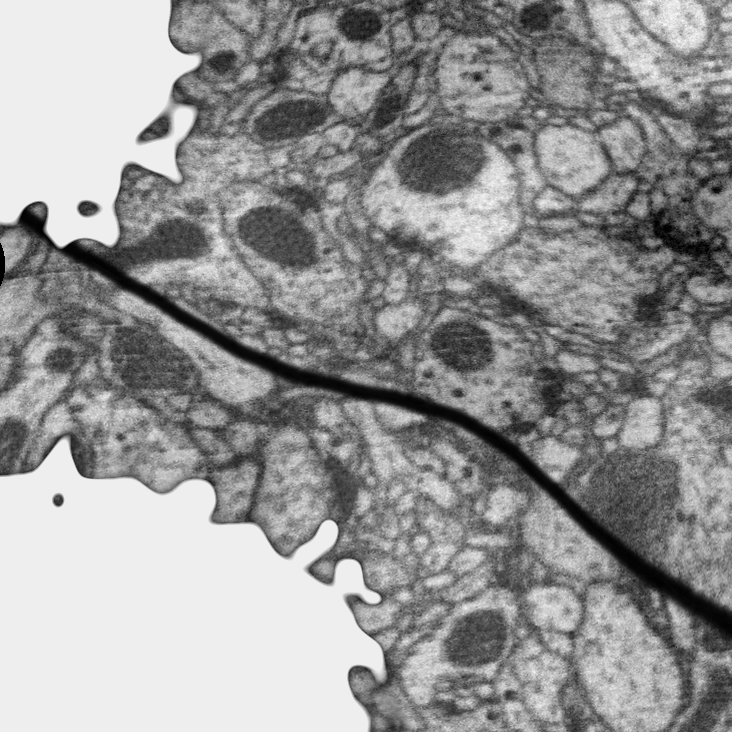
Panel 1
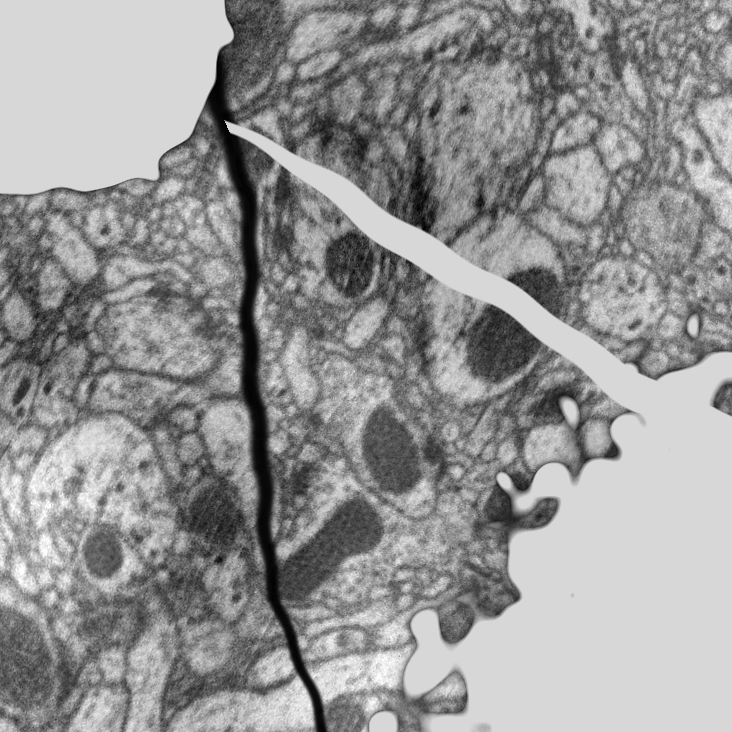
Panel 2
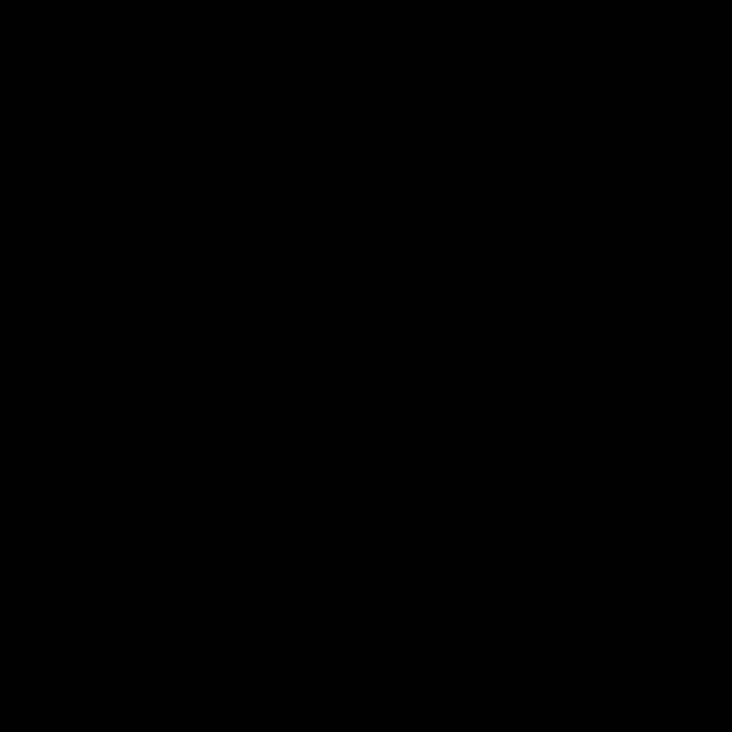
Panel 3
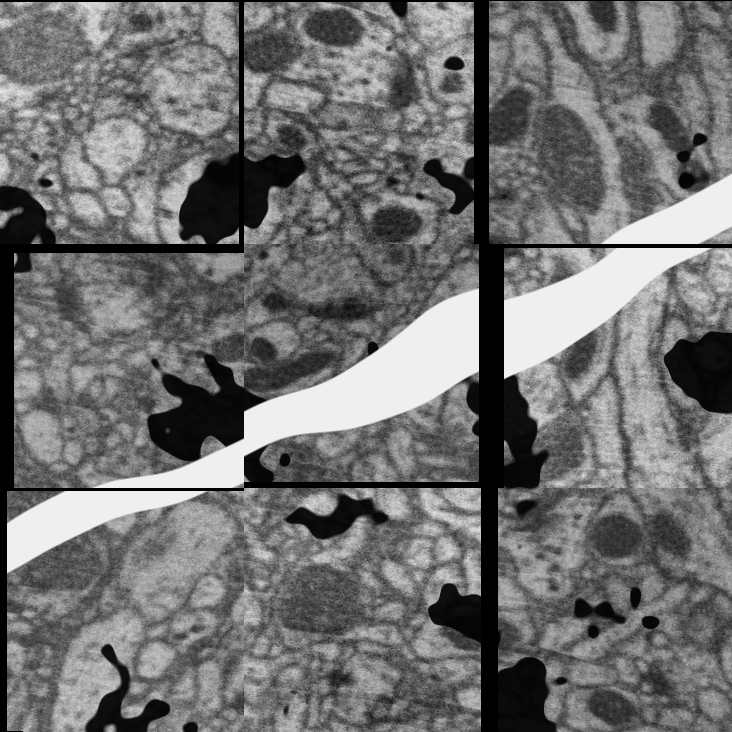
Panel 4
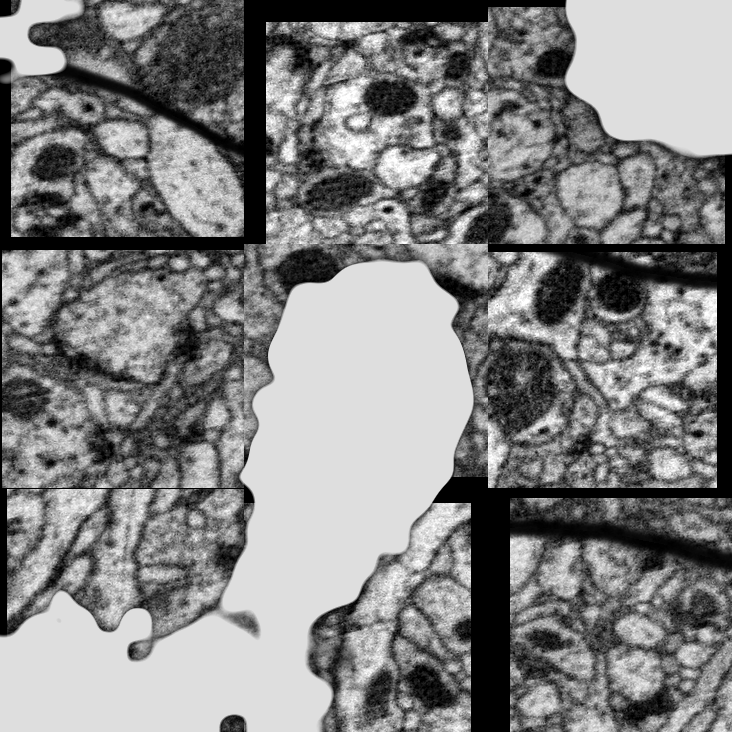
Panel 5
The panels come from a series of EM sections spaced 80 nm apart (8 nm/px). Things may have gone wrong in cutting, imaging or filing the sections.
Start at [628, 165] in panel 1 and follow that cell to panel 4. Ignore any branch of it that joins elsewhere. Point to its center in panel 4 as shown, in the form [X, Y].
[79, 177]

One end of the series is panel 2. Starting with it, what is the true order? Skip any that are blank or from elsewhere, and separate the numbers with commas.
2, 1, 5, 4

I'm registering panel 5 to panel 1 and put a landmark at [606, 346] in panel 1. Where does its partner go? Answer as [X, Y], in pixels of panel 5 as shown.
[154, 387]

